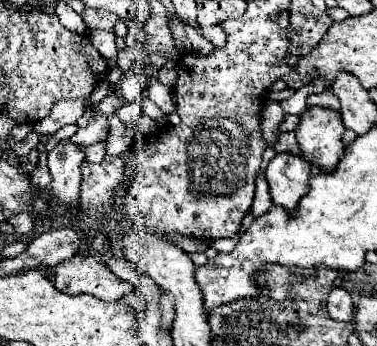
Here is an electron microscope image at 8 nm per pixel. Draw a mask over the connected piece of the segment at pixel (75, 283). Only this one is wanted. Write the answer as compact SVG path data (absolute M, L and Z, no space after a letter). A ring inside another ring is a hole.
M76 255L54 267L54 285L68 293L92 293L102 301L120 301L130 293L130 283L118 279L94 257Z

